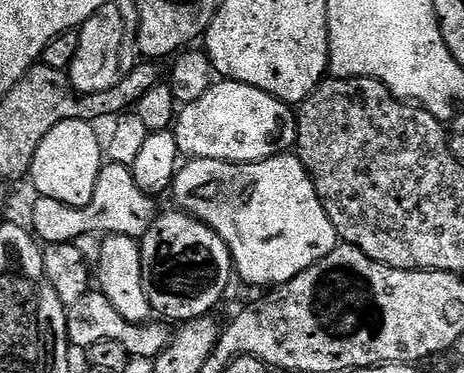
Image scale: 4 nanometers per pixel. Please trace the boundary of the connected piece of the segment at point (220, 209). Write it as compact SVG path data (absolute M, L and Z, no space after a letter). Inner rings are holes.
M283 154L273 156L267 160L257 160L255 164L234 164L231 160L200 160L190 158L179 167L177 176L174 177L172 185L172 196L178 199L177 207L181 211L189 212L197 220L207 224L213 232L220 237L228 246L230 251L230 259L232 261L233 271L246 284L255 284L261 290L273 290L279 284L287 284L292 278L296 278L304 270L308 270L316 262L320 262L328 254L332 254L332 250L337 248L340 241L338 231L332 226L332 222L328 218L328 214L324 210L324 206L320 202L320 198L316 194L316 186L312 182L312 178L306 172L297 155Z

